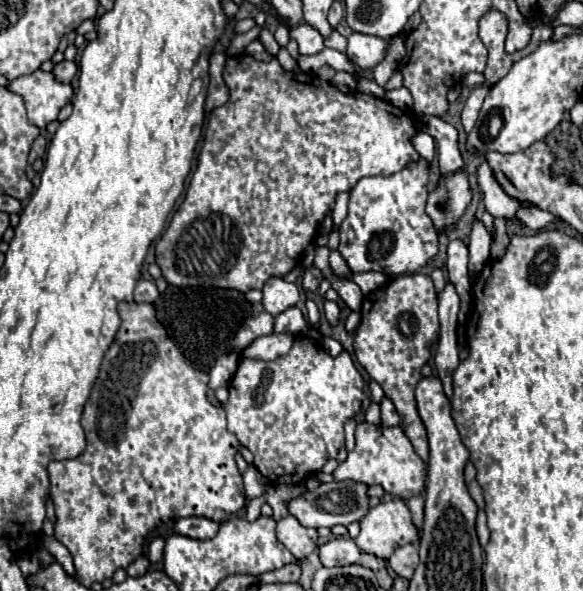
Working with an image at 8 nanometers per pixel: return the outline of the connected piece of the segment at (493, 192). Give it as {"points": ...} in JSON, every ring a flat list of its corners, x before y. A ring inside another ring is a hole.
{"points":[[482,164,478,168,478,184,484,192,484,204,486,208,490,208,488,212,494,218,504,218,504,220,516,220,516,212,520,202,514,200,512,196,508,196,502,186,496,182,494,172,488,164]]}

